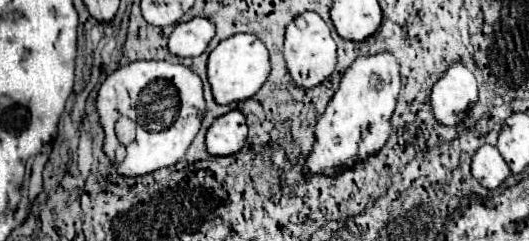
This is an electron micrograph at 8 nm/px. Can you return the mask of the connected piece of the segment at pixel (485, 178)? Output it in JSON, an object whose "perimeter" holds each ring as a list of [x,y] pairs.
{"perimeter":[[[486,144],[472,158],[472,176],[484,188],[494,190],[510,176],[510,168],[506,166],[500,152],[494,146]]]}

